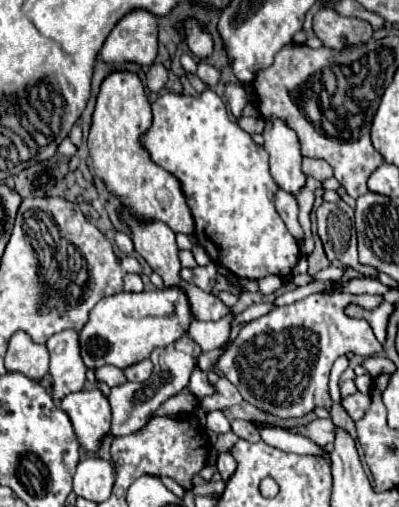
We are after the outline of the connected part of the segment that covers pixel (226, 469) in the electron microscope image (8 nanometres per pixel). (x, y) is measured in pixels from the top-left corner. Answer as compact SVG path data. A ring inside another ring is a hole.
M229 452L220 453L216 464L217 468L219 468L219 474L223 476L223 482L227 482L233 476L233 472L237 470L237 460Z

